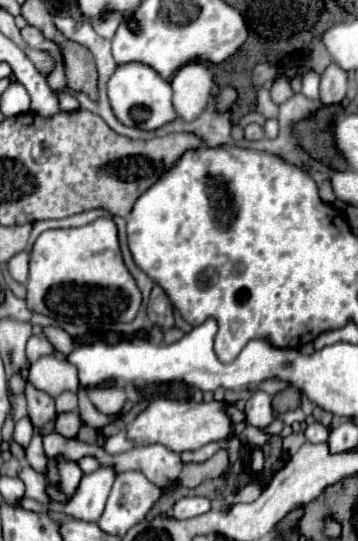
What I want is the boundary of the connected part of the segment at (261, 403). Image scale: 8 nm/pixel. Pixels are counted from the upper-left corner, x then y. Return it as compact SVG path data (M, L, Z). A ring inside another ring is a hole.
M255 391L247 405L245 405L245 413L247 413L247 423L255 425L259 429L269 427L277 417L275 417L275 409L273 409L273 397L265 391Z

